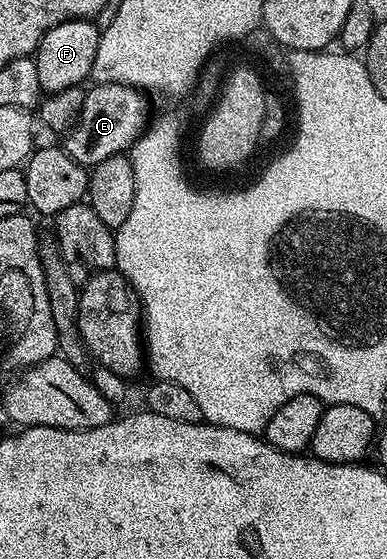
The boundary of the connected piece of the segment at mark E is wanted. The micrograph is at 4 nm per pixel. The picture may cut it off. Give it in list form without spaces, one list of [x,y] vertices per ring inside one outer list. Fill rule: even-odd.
[[[100,83],[94,84],[95,88],[88,90],[84,97],[84,107],[80,111],[77,122],[75,139],[62,140],[61,146],[73,161],[80,163],[82,167],[96,167],[101,161],[105,161],[114,155],[122,155],[133,146],[139,136],[147,130],[148,96],[142,90],[129,84]]]

